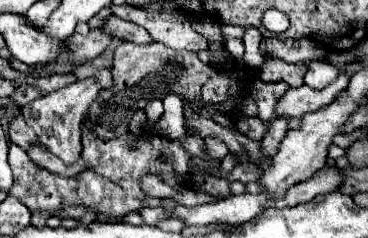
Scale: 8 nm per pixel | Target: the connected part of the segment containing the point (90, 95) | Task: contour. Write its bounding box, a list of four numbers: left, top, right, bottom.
[21,76,101,164]

